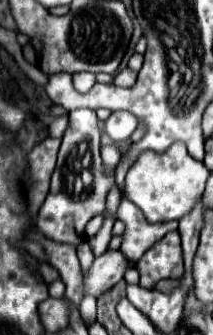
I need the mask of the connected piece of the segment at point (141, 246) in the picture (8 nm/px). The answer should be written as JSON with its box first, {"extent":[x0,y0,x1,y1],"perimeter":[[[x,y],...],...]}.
{"extent":[117,195,177,263],"perimeter":[[[121,195],[121,203],[117,209],[117,219],[125,223],[125,233],[123,233],[123,243],[121,251],[123,255],[131,261],[137,263],[143,253],[153,247],[165,233],[177,229],[177,221],[167,221],[167,223],[147,223],[143,213]]]}

